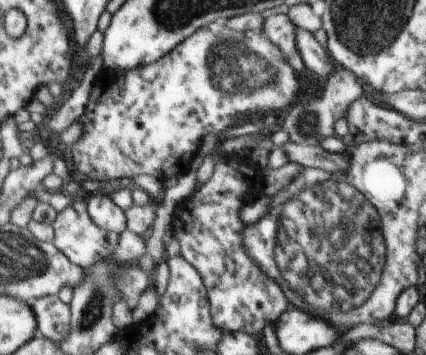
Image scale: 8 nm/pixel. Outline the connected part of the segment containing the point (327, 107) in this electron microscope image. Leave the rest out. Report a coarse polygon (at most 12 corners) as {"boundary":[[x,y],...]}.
{"boundary":[[342,65],[315,105],[290,110],[284,128],[302,146],[336,137],[334,124],[365,87]]}

